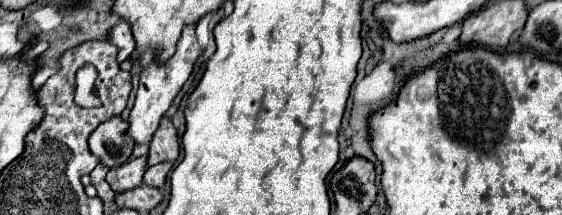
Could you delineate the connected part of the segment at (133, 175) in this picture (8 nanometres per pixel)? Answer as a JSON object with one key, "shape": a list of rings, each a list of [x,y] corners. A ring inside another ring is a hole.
{"shape":[[[139,156],[133,158],[131,162],[111,168],[107,172],[107,182],[111,186],[113,192],[125,192],[131,188],[137,188],[139,184],[143,184],[143,174],[147,170],[147,156]]]}

